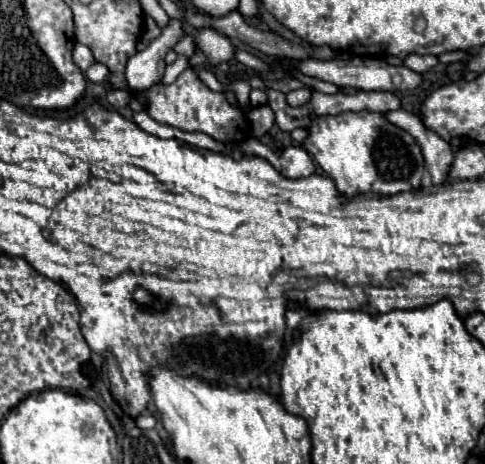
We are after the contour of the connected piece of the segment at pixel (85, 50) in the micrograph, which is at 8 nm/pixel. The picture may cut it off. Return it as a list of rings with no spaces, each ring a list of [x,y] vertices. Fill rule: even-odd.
[[[77,43],[77,45],[75,45],[75,51],[73,51],[73,61],[77,63],[77,67],[79,67],[81,71],[87,71],[87,69],[95,63],[91,49],[89,49],[87,45],[81,45],[81,43]]]

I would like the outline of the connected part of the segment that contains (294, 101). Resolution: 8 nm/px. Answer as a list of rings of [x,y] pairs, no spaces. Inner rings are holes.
[[[295,89],[295,91],[289,91],[287,93],[287,103],[291,107],[299,107],[299,105],[305,105],[307,101],[311,99],[311,91],[309,89]]]

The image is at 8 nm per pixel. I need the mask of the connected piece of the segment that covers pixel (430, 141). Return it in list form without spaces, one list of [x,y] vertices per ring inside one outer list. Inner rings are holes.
[[[401,109],[387,111],[385,119],[391,121],[393,125],[405,129],[407,133],[411,133],[417,139],[417,143],[423,149],[423,157],[429,167],[433,185],[443,185],[445,181],[449,181],[449,165],[453,165],[453,149],[447,141],[443,141],[435,131],[427,129],[421,123],[421,119],[413,113],[405,113]]]

